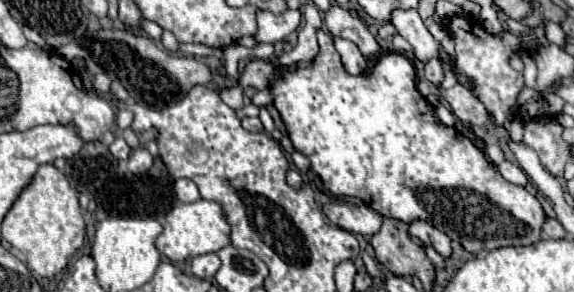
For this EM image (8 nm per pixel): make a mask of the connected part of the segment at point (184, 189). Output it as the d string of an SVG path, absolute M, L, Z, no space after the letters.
M176 179L174 181L174 191L176 191L178 201L184 201L184 203L190 203L190 201L198 201L200 199L200 193L198 193L196 183L190 181L190 179Z

